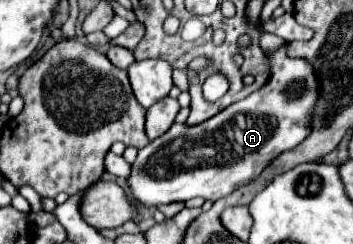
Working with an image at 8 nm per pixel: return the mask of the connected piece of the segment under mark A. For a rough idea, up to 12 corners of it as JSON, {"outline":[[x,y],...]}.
{"outline":[[287,46],[261,90],[139,150],[131,198],[215,202],[309,136],[319,82]]}

